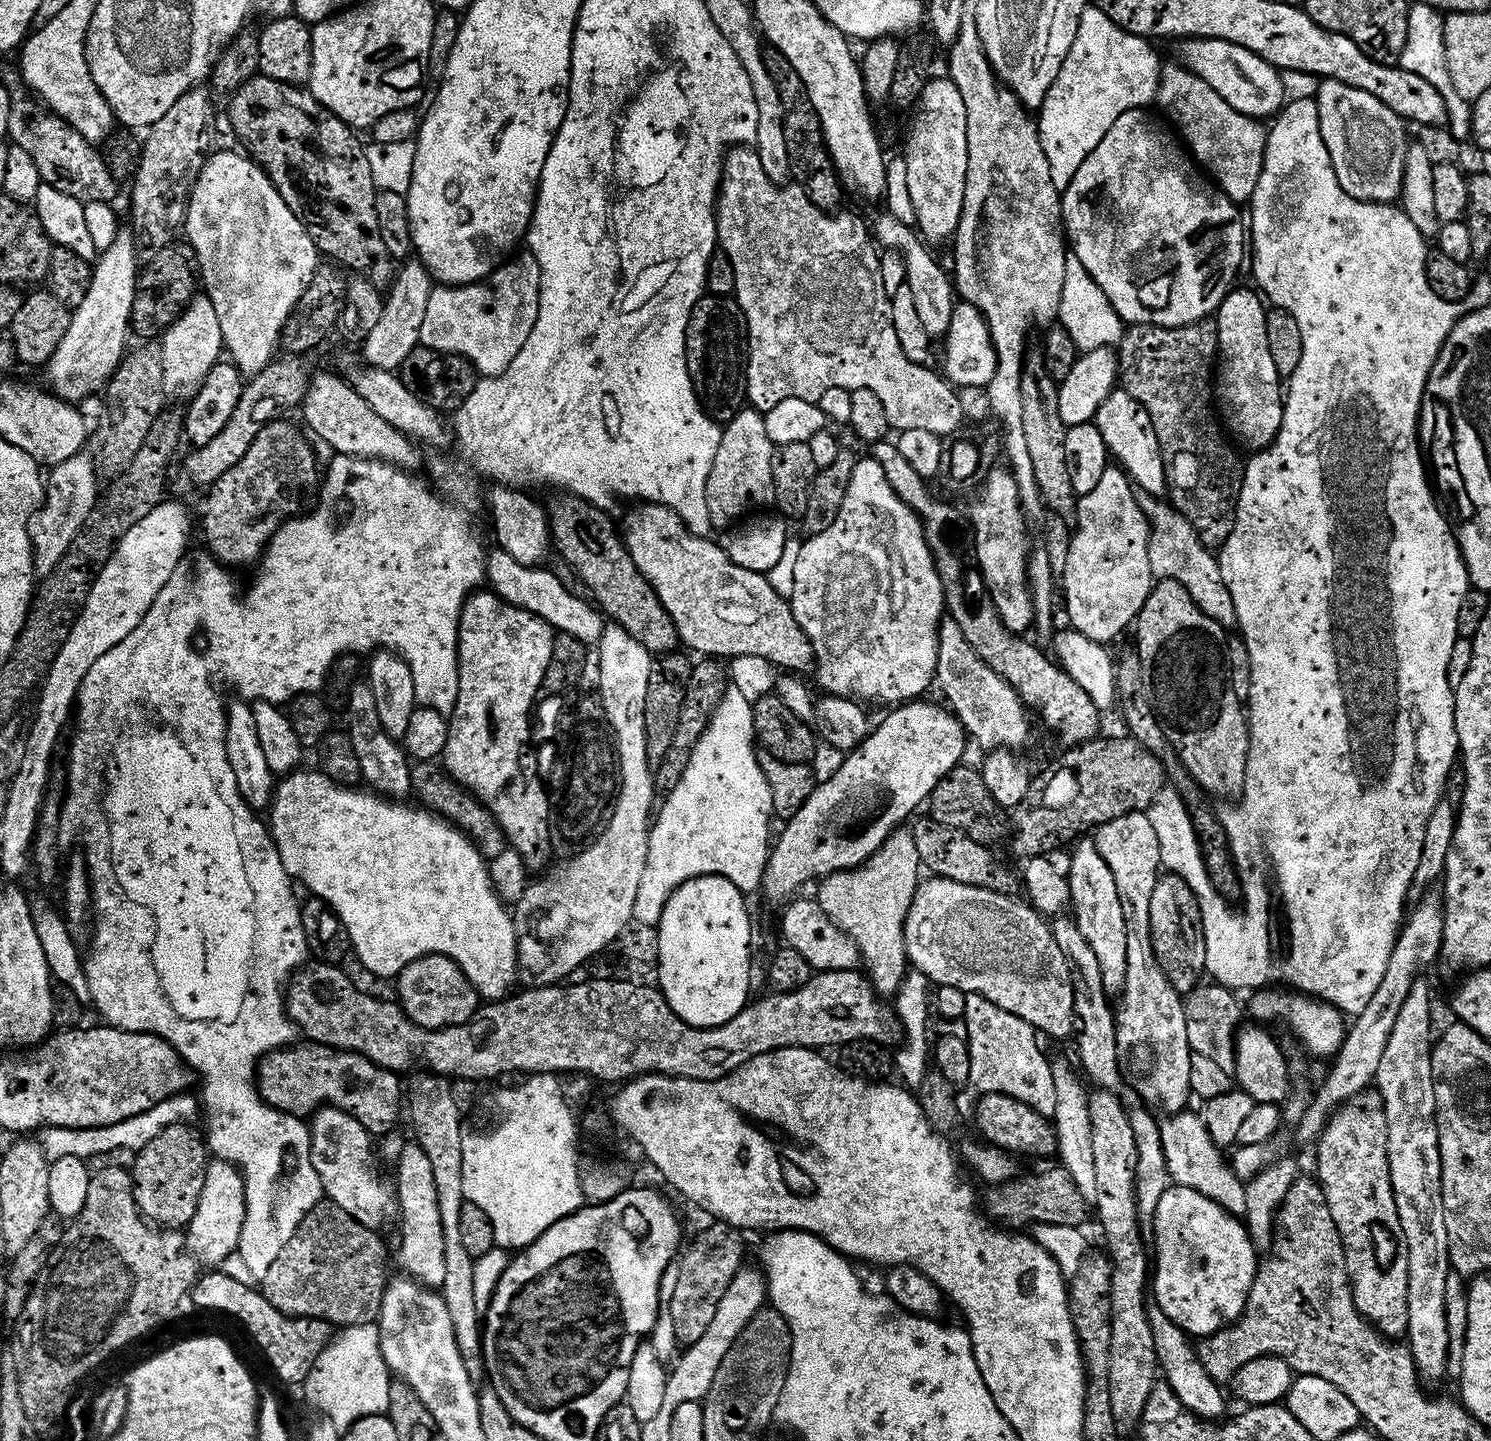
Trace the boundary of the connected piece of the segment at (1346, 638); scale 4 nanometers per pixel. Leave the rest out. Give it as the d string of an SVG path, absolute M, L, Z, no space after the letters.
M1311 118L1301 126L1296 120L1275 121L1276 136L1269 135L1267 131L1260 136L1236 136L1234 144L1234 160L1230 160L1230 188L1224 192L1231 198L1235 204L1244 206L1252 196L1252 220L1250 216L1250 252L1256 257L1251 257L1250 268L1256 275L1259 291L1275 307L1286 310L1298 322L1298 327L1302 330L1302 362L1298 362L1298 370L1290 377L1286 384L1286 399L1284 402L1284 417L1280 433L1276 435L1276 441L1272 447L1266 448L1255 453L1256 456L1252 461L1246 464L1246 482L1240 491L1240 503L1238 505L1238 522L1230 534L1230 538L1224 543L1224 547L1219 549L1218 559L1221 566L1222 576L1225 579L1226 587L1230 590L1234 598L1234 606L1237 607L1238 630L1245 642L1246 650L1249 651L1250 666L1252 667L1252 677L1250 678L1250 696L1246 703L1246 715L1248 723L1252 729L1252 741L1250 742L1250 758L1248 759L1247 784L1244 787L1243 796L1239 797L1231 806L1224 806L1219 809L1218 815L1222 826L1228 835L1228 847L1232 850L1232 858L1236 862L1236 870L1240 877L1240 888L1242 896L1244 892L1244 912L1235 912L1232 908L1224 908L1225 901L1220 898L1207 901L1206 906L1202 907L1202 922L1206 925L1206 966L1208 967L1207 975L1217 985L1224 988L1235 990L1243 994L1247 988L1251 990L1264 990L1269 987L1268 979L1272 976L1272 892L1268 889L1268 880L1264 877L1264 867L1268 864L1268 856L1272 859L1272 868L1276 871L1276 876L1280 879L1280 896L1284 899L1284 912L1288 915L1288 932L1292 935L1292 949L1288 952L1288 961L1284 964L1284 974L1292 982L1293 989L1307 994L1315 999L1322 1000L1326 1004L1332 1004L1339 1012L1343 1012L1345 1017L1355 1018L1362 1014L1370 998L1374 998L1374 993L1378 991L1378 986L1382 986L1382 977L1386 974L1386 966L1390 962L1390 954L1396 945L1396 939L1399 938L1402 921L1406 916L1406 905L1408 904L1408 891L1410 882L1414 882L1414 870L1418 870L1418 861L1422 859L1422 846L1426 842L1426 826L1430 822L1430 816L1434 810L1445 799L1444 787L1448 784L1448 775L1452 772L1452 767L1457 767L1458 753L1460 751L1460 739L1456 733L1456 694L1450 684L1450 658L1454 651L1456 641L1460 639L1458 634L1458 610L1462 610L1462 598L1470 591L1470 581L1468 578L1468 567L1464 561L1464 556L1460 553L1460 543L1456 541L1456 535L1452 533L1452 526L1448 522L1447 516L1442 514L1442 509L1434 498L1434 488L1430 483L1429 473L1426 471L1426 457L1420 447L1418 433L1420 431L1420 407L1424 401L1424 391L1428 385L1430 374L1434 370L1434 357L1442 350L1446 338L1452 332L1454 323L1454 305L1438 298L1434 290L1430 290L1430 282L1426 278L1426 262L1430 255L1429 241L1410 222L1410 218L1404 212L1403 207L1393 206L1390 204L1367 204L1358 202L1342 190L1338 182L1338 174L1332 169L1332 159L1330 150L1326 150L1326 142L1320 133L1319 119Z

